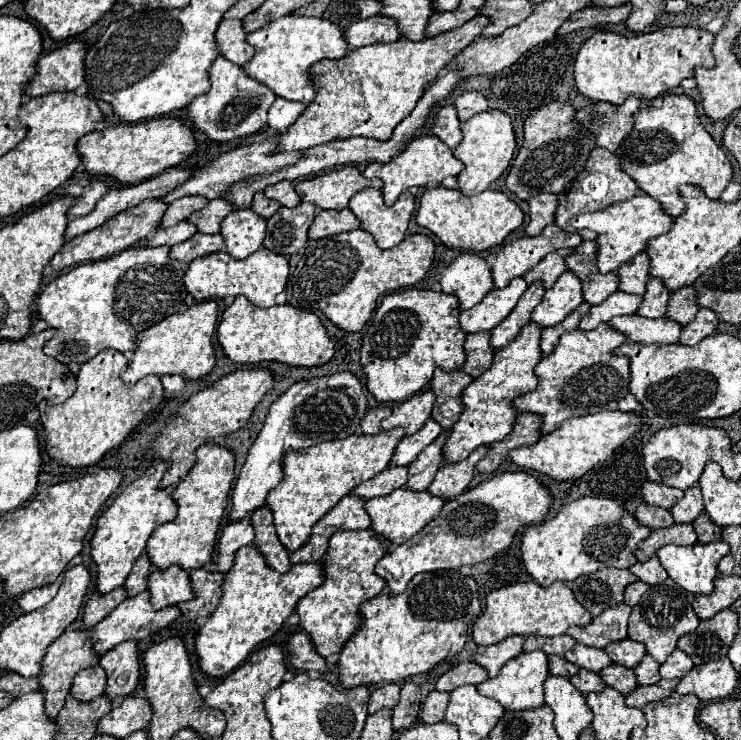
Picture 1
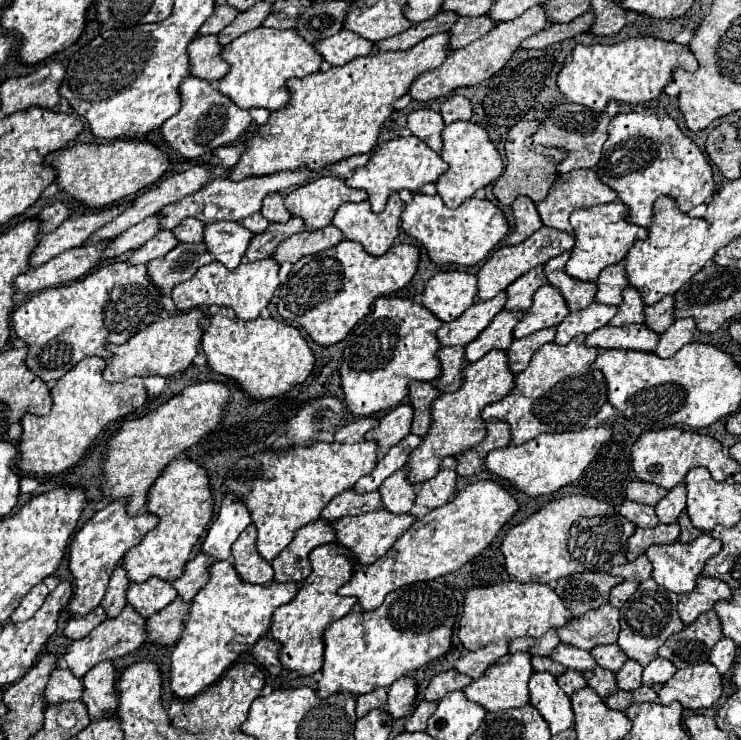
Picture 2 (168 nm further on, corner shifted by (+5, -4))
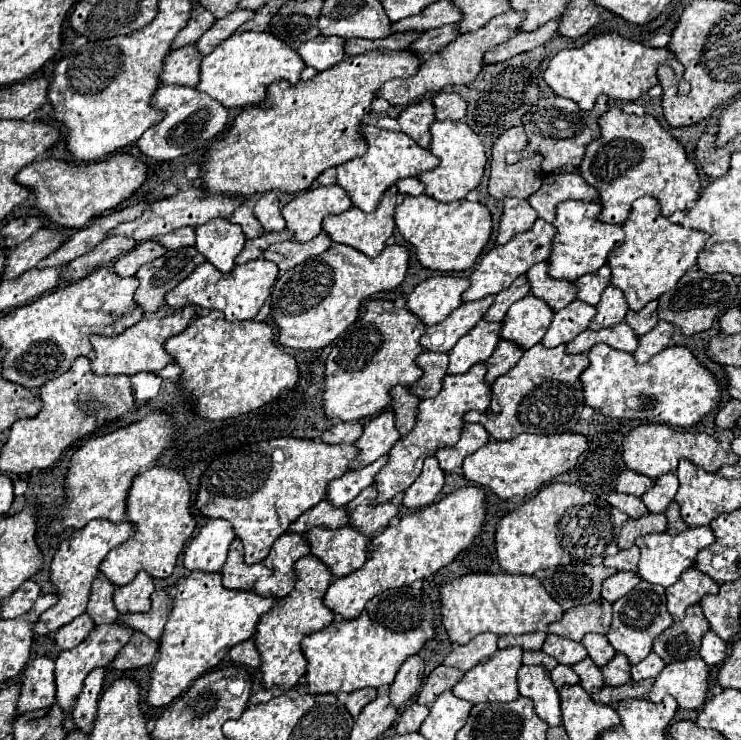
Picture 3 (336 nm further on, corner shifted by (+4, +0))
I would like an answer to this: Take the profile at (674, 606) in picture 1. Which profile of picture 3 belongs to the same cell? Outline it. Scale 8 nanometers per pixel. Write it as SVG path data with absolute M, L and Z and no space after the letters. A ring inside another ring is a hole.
M642 579L628 595L624 595L624 599L618 599L614 603L614 619L608 633L608 641L618 653L624 653L630 663L636 665L652 651L654 639L660 635L660 631L668 629L672 621L674 619L666 609L666 589L660 585L646 583Z

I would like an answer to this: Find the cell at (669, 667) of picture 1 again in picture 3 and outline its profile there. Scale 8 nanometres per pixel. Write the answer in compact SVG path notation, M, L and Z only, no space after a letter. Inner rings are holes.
M650 653L644 661L640 661L638 665L632 665L632 679L642 681L648 677L658 677L662 669L664 669L664 661L656 653Z

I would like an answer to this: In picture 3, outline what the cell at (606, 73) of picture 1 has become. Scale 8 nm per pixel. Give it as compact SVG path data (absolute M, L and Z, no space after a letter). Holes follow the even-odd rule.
M606 33L590 39L582 47L562 49L556 53L544 73L544 79L556 95L568 97L588 111L596 105L598 95L608 95L622 101L640 99L650 87L658 85L656 71L662 63L676 69L676 55L666 47L648 47L638 41L624 39L618 33Z

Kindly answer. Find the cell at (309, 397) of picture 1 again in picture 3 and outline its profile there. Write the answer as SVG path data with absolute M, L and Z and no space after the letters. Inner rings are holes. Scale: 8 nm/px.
M210 519L186 547L184 567L188 571L220 571L234 537L236 535L228 519Z

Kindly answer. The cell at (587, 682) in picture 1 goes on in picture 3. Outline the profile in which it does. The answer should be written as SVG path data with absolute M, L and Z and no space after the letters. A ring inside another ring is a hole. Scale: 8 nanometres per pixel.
M558 665L554 671L550 671L550 677L552 677L552 683L556 685L556 689L562 689L564 685L576 685L576 683L580 683L578 675L568 665Z

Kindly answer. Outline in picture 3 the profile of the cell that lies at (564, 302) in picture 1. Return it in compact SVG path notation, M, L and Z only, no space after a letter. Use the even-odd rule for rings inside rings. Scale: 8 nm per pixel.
M526 295L508 309L502 327L502 339L510 339L524 349L540 343L552 323L554 309L536 295Z

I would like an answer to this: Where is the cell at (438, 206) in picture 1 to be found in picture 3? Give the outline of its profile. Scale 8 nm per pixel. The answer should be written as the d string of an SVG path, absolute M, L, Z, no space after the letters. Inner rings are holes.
M430 195L406 197L396 207L394 219L402 237L414 245L418 261L434 271L470 269L492 235L492 215L488 207L478 201L474 203L466 199L454 203L440 203Z

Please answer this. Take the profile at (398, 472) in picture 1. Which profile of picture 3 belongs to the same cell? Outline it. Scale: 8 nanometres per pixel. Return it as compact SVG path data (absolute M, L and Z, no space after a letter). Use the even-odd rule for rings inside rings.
M328 499L320 501L316 507L312 507L310 511L306 511L304 515L300 515L292 527L288 531L294 531L294 533L308 533L310 527L314 525L324 525L324 527L342 527L342 525L348 525L350 521L350 513L348 509L342 505L342 507L334 507Z

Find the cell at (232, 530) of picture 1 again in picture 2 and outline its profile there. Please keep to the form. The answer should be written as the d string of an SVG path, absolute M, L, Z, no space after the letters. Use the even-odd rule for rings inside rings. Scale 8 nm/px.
M199 553L193 561L189 561L189 563L185 565L183 575L171 583L171 585L175 587L175 591L177 591L177 595L179 595L183 601L189 603L189 601L195 597L195 593L207 583L207 579L209 579L207 569L209 569L211 563L213 563L213 561L211 561L207 555Z

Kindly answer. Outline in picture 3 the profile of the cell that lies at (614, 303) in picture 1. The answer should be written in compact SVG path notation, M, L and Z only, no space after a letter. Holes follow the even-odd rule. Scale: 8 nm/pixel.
M576 299L568 307L556 311L550 329L542 339L542 345L556 347L560 343L570 343L576 335L580 335L582 331L588 329L594 315L596 315L594 305L588 305L588 303L582 303Z

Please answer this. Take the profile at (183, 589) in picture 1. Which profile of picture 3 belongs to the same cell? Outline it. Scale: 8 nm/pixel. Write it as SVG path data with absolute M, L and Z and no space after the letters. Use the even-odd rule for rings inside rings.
M140 571L136 575L136 579L128 585L122 585L122 587L116 587L114 591L114 605L120 613L144 613L152 607L152 601L150 601L150 595L154 591L154 579Z

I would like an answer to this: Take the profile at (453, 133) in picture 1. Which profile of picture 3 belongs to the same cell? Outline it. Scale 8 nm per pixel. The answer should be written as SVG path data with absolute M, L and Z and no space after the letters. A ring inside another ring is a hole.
M422 99L420 103L408 105L398 117L398 123L400 123L402 131L406 135L410 135L424 149L428 149L430 143L432 143L430 125L434 121L436 121L436 111L434 111L432 101L428 101L428 99Z

